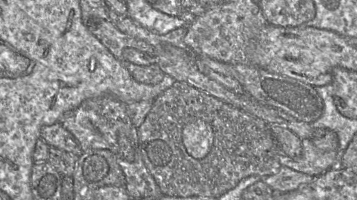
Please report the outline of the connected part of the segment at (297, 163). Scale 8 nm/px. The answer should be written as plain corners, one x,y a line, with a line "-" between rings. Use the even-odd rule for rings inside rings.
310,139
302,140
302,154
300,157
288,157
279,151
281,166
317,177
339,163
341,152
337,150
322,151
317,149

